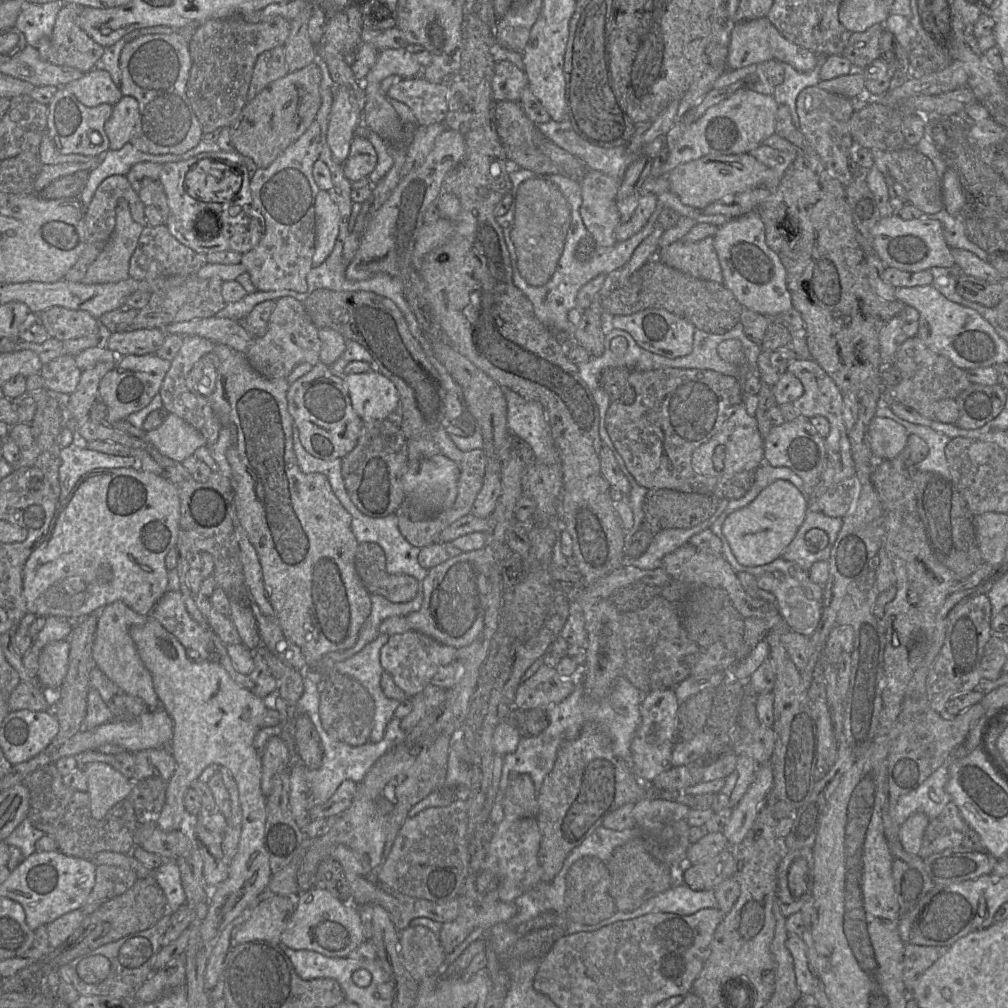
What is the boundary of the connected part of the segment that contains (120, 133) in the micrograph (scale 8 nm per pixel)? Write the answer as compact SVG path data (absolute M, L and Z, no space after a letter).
M130 96L121 97L113 106L112 114L104 125L110 150L119 150L126 143L130 143L137 119L137 100Z

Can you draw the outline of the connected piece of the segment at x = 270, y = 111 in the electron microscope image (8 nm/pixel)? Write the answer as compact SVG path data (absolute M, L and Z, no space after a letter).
M316 62L288 73L249 101L230 127L231 141L243 157L251 158L258 168L267 168L309 128L321 107L322 72Z

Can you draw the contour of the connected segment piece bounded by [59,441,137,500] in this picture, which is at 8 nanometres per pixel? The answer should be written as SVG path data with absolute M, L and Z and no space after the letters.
M80 441L60 450L59 468L60 495L64 500L76 482L86 473L95 469L137 467L136 459L131 456L114 456L88 449Z

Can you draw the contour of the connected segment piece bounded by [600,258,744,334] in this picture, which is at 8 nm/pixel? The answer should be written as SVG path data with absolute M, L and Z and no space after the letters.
M658 258L646 262L624 286L614 289L604 297L600 301L600 308L604 315L611 315L612 317L631 315L648 308L661 308L688 320L695 328L711 334L724 334L733 329L736 324L741 322L744 309L724 283L695 278L662 263Z

